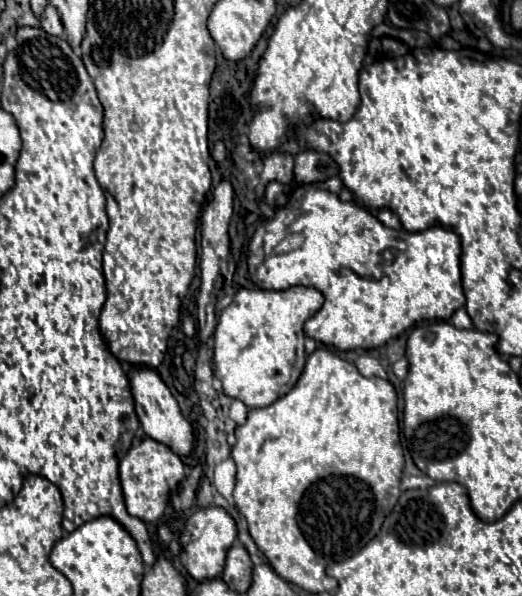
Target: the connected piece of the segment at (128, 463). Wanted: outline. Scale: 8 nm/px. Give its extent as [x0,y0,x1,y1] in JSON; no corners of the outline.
[120,438,186,522]

